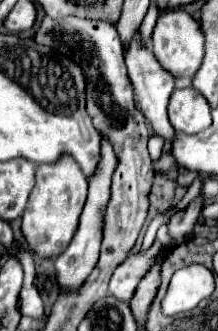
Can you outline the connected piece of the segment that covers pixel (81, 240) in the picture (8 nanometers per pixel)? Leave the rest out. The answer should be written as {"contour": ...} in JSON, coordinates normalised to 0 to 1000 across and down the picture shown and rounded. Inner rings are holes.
{"contour":[[[472,417],[472,435],[463,435],[463,495],[445,508],[445,526],[408,544],[408,592],[399,592],[390,634],[372,647],[362,695],[335,713],[317,749],[252,785],[252,846],[261,846],[261,864],[289,882],[353,882],[353,870],[381,864],[381,852],[399,846],[399,834],[417,828],[417,816],[445,798],[454,749],[463,749],[463,725],[472,725],[472,653],[482,653],[482,628],[491,628],[491,610],[500,610],[509,532],[518,532],[528,502],[537,502],[537,471],[518,459],[518,441]]]}

